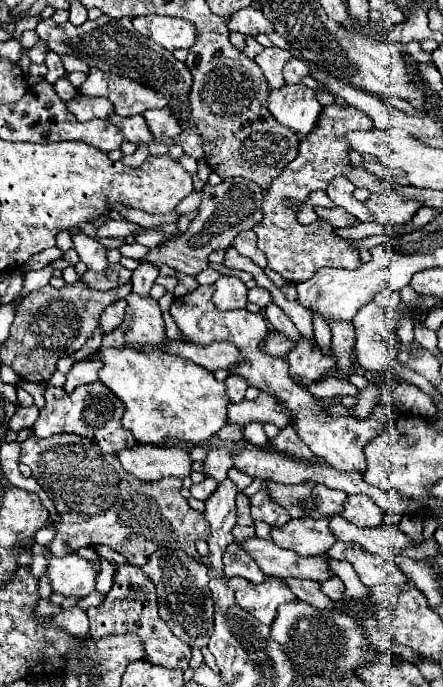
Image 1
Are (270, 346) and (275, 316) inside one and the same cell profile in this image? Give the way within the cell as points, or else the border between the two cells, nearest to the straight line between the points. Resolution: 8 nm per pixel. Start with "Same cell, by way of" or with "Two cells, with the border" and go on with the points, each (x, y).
Two cells, with the border (272, 329), (284, 333), (287, 337), (299, 339)

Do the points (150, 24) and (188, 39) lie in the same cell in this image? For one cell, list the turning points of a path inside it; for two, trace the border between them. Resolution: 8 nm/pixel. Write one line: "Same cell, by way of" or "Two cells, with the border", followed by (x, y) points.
Same cell, by way of (169, 40)

